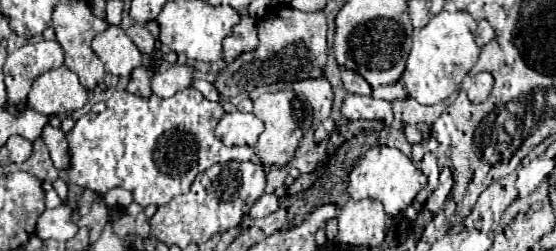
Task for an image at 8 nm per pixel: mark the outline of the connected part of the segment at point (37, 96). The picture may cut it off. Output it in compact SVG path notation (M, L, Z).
M65 65L39 75L27 95L31 109L51 117L81 109L87 103L87 89Z

